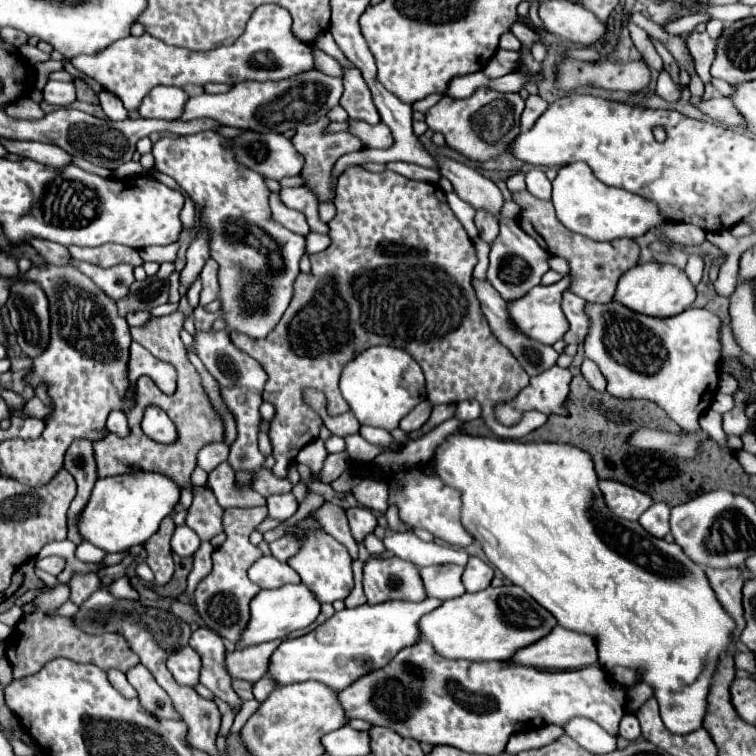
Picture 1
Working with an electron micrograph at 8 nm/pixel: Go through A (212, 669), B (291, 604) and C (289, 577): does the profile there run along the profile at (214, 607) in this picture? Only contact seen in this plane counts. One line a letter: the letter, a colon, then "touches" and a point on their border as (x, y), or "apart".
A: touches (217, 633)
B: touches (248, 618)
C: touches (248, 574)

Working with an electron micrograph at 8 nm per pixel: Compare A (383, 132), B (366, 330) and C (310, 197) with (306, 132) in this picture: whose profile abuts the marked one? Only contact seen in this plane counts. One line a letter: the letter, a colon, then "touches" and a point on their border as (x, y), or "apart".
A: touches (356, 137)
B: touches (334, 190)
C: touches (314, 191)

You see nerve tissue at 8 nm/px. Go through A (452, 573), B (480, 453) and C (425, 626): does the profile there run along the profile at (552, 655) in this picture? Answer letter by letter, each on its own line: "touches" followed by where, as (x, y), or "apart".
A: apart
B: touches (582, 634)
C: touches (532, 642)

